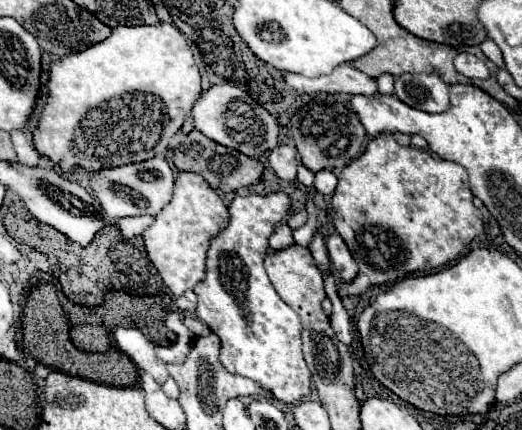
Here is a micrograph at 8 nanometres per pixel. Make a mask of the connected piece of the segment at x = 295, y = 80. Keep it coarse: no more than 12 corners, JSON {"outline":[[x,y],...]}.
{"outline":[[353,65],[313,79],[281,71],[297,93],[377,93],[377,81]]}

